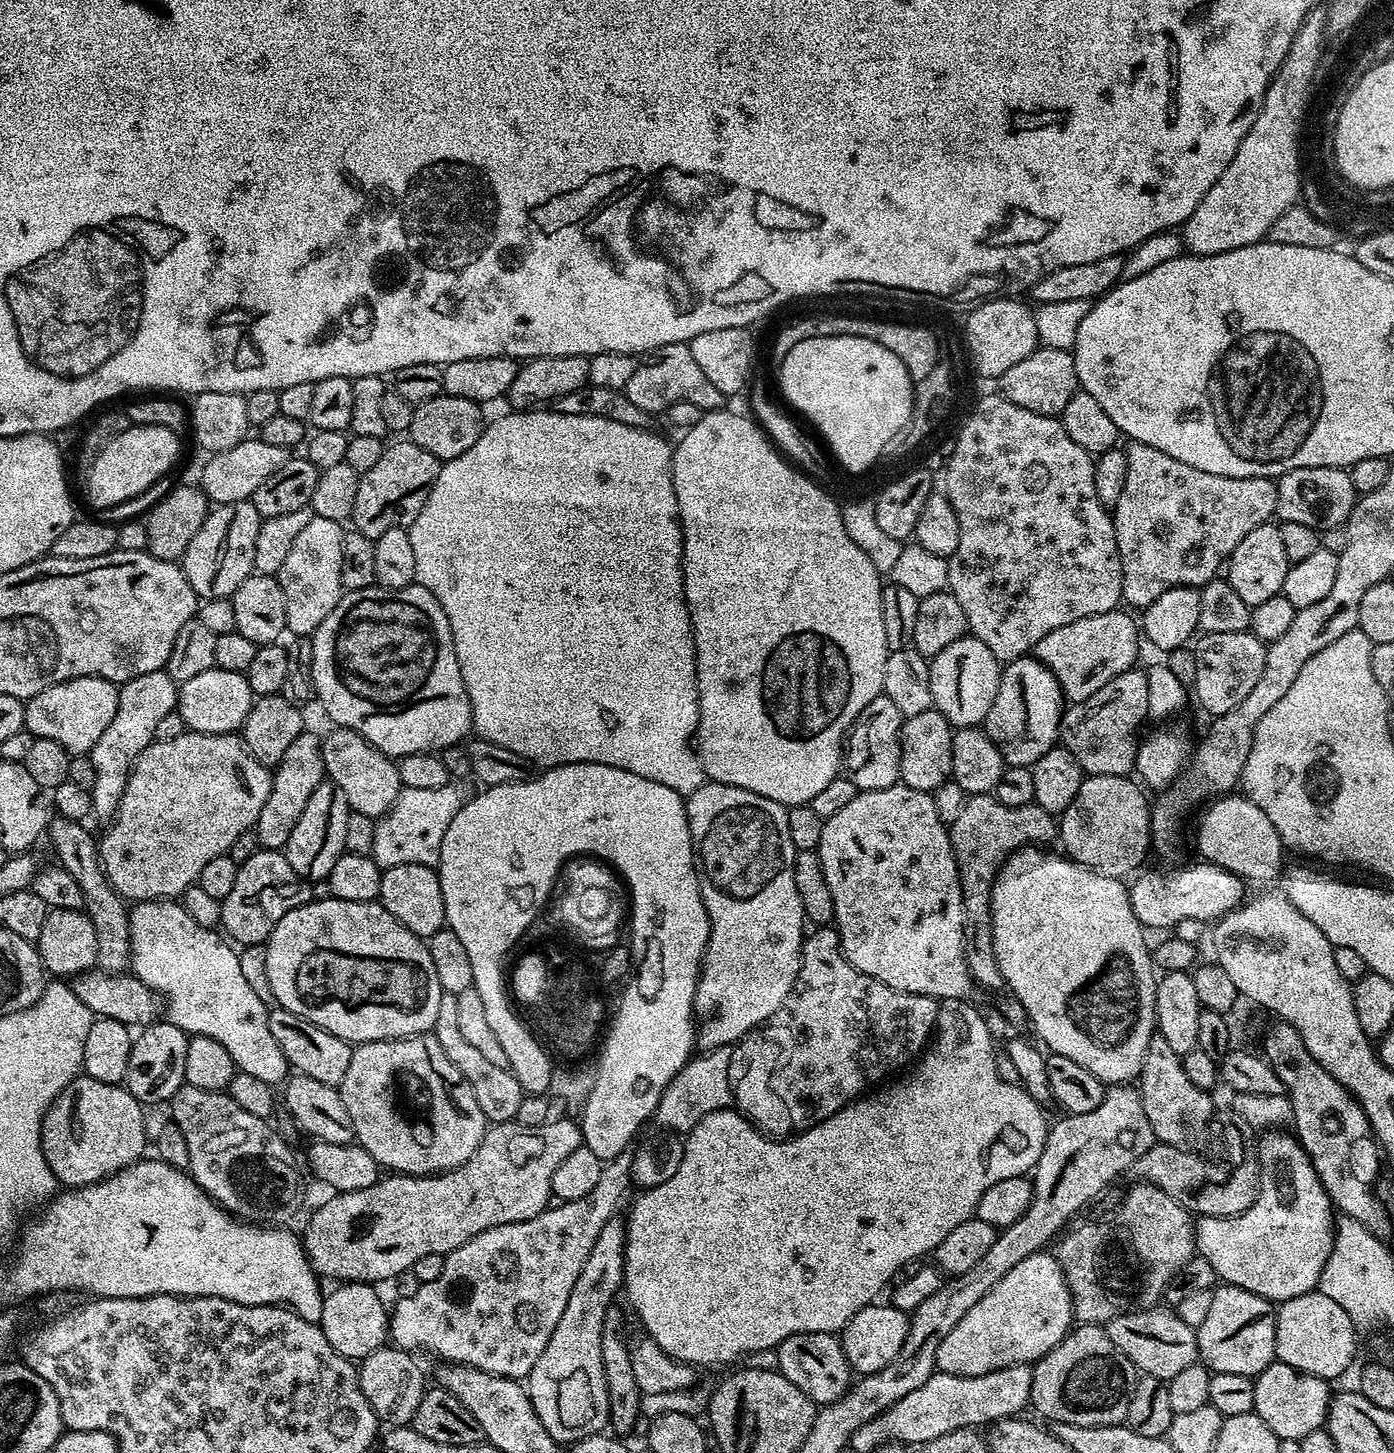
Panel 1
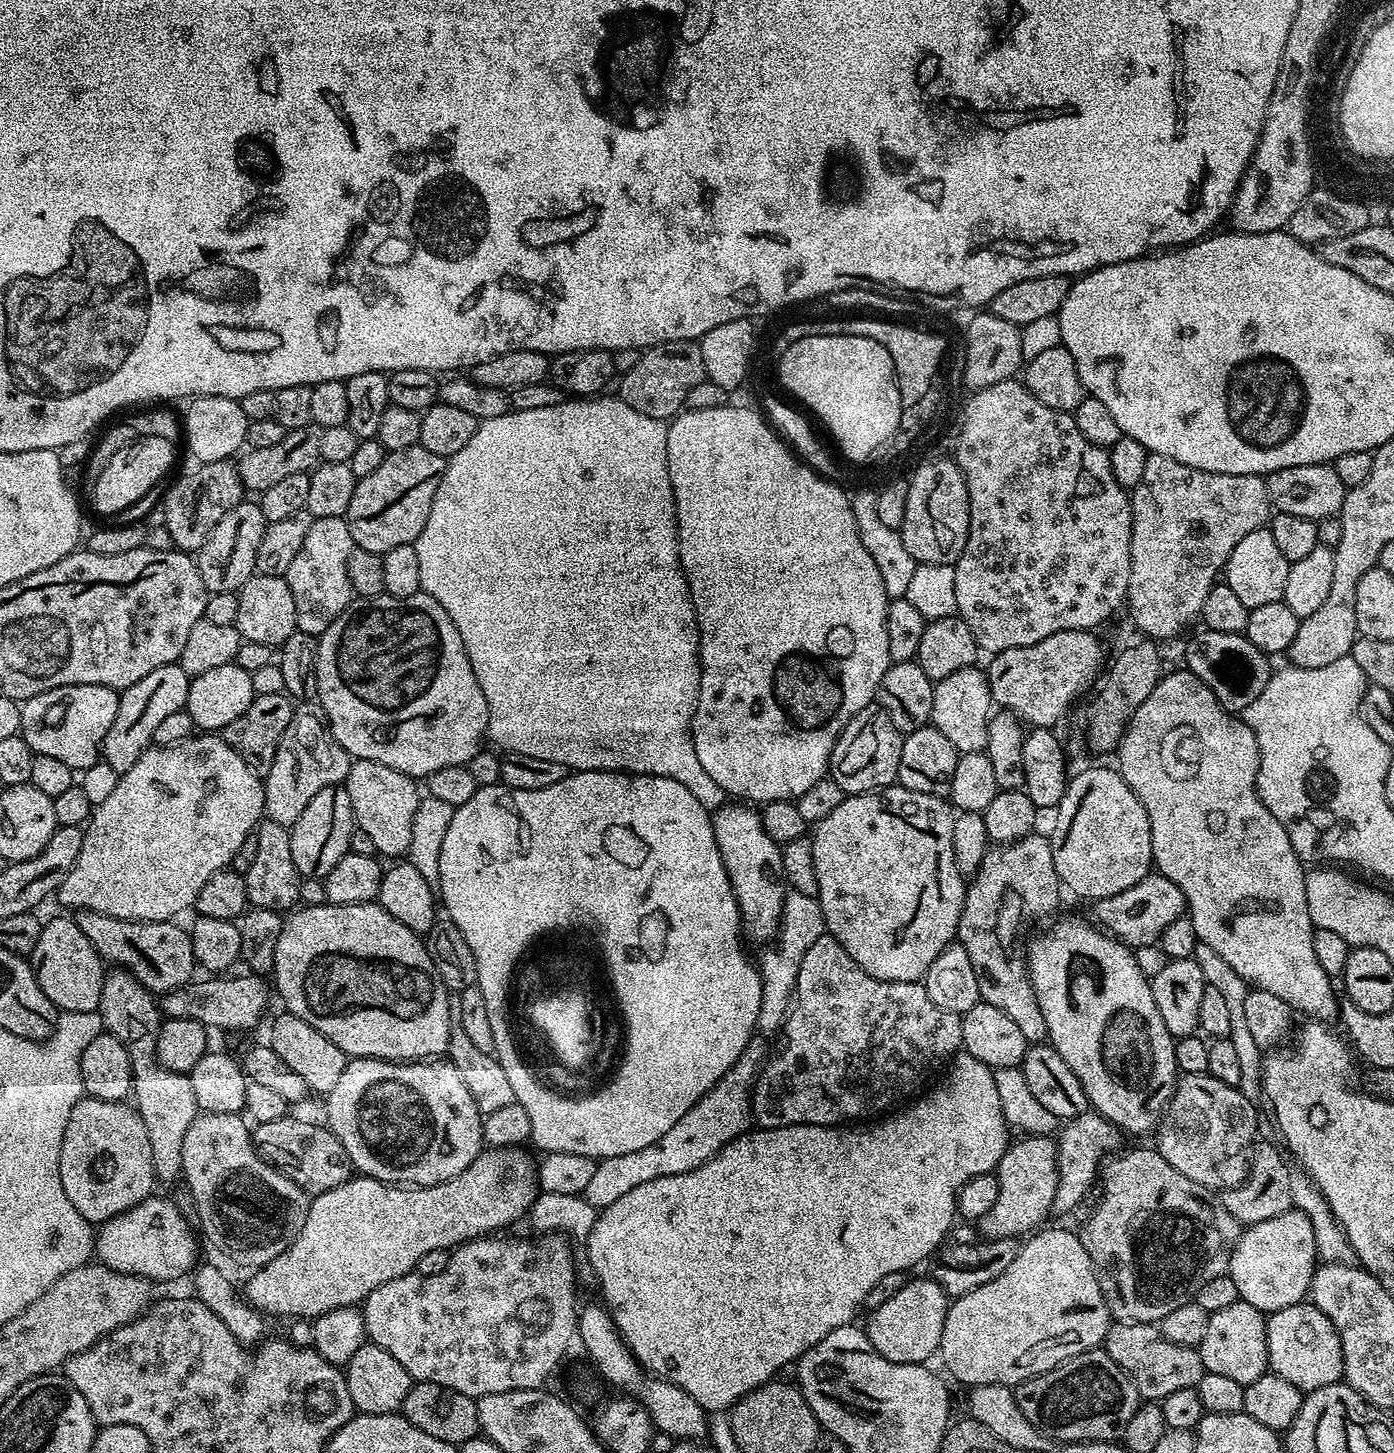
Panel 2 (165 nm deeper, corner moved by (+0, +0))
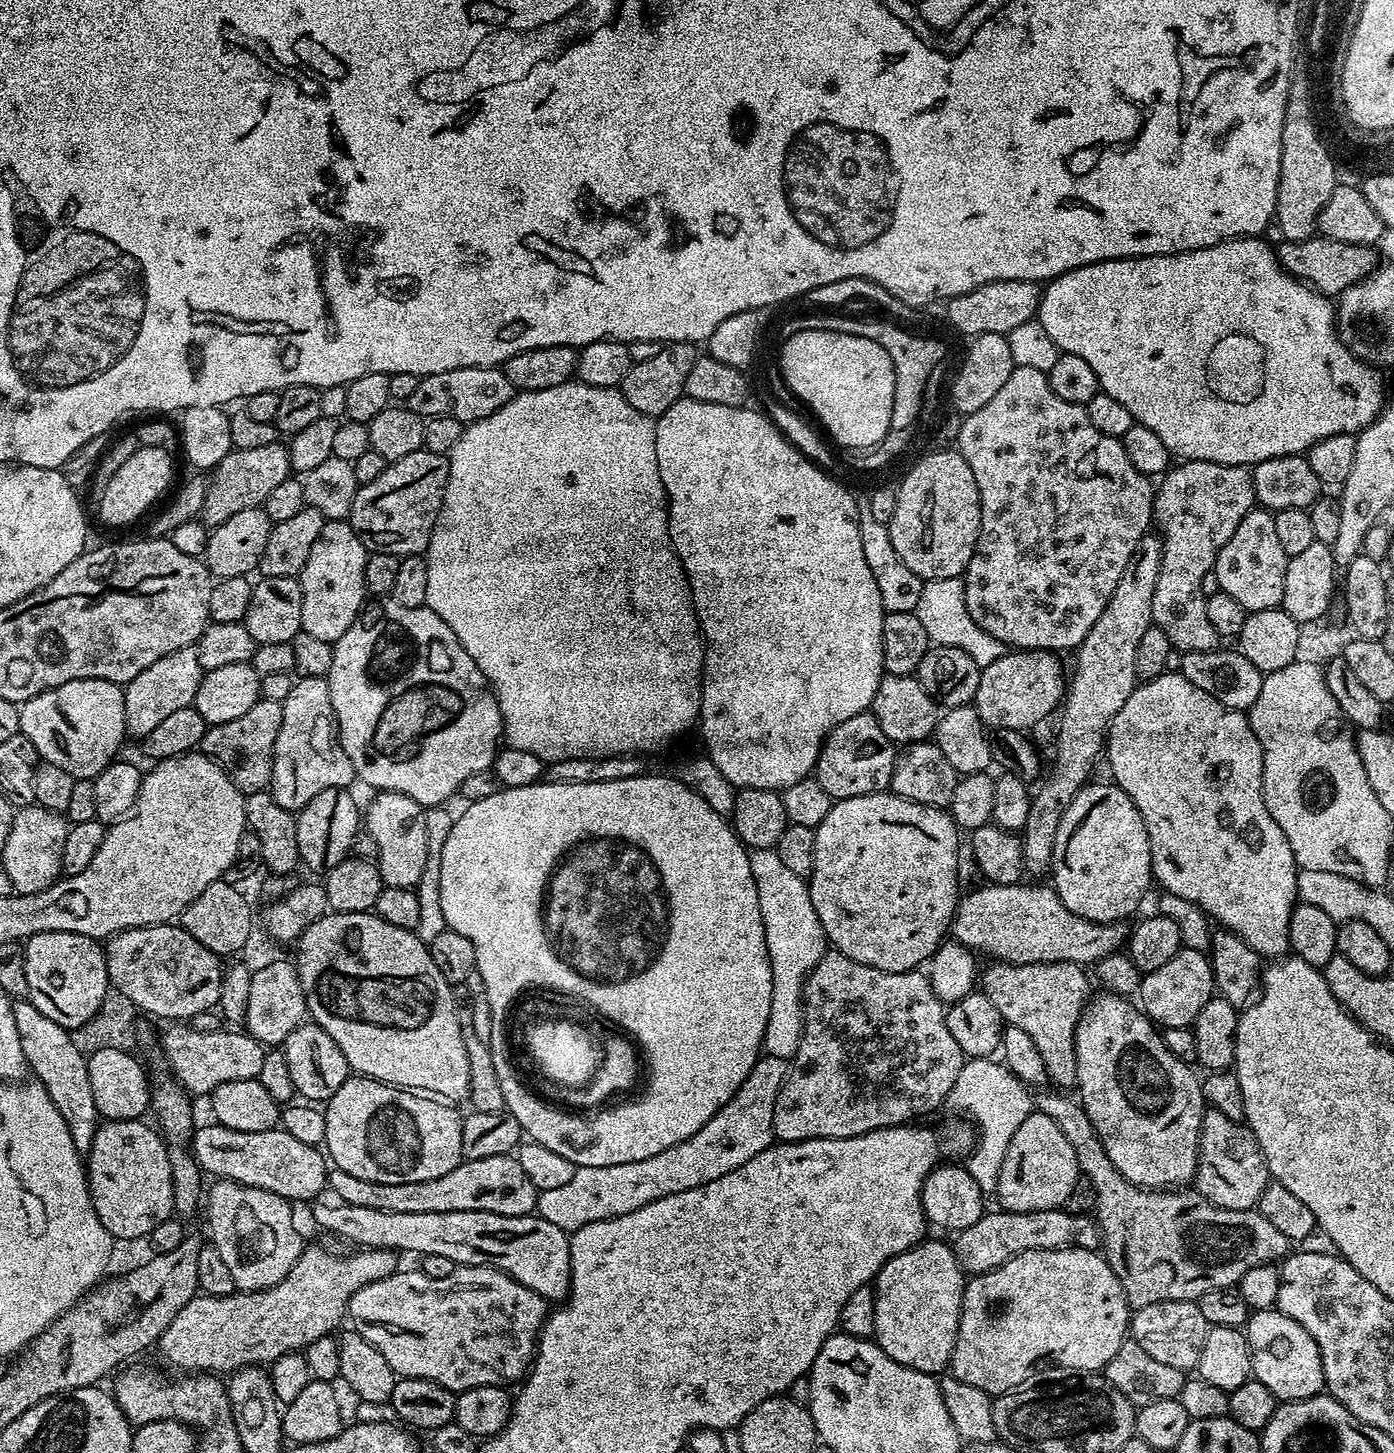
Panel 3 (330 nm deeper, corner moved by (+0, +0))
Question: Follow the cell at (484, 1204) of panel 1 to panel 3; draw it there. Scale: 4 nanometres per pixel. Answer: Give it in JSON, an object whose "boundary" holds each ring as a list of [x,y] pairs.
{"boundary":[[[308,1246],[294,1262],[290,1272],[272,1288],[259,1292],[236,1290],[228,1296],[198,1294],[186,1302],[178,1314],[174,1314],[174,1322],[170,1322],[170,1326],[166,1326],[160,1335],[158,1349],[161,1358],[170,1367],[181,1368],[179,1371],[184,1374],[233,1374],[242,1368],[271,1366],[283,1355],[303,1353],[310,1342],[318,1342],[318,1338],[335,1333],[341,1327],[340,1319],[345,1319],[350,1298],[362,1290],[362,1286],[378,1282],[397,1271],[398,1256],[395,1251],[373,1248],[353,1252],[356,1252],[353,1256],[339,1260],[324,1248]]]}

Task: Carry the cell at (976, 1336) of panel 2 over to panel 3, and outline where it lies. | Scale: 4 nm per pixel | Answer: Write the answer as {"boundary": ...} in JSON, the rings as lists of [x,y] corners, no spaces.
{"boundary":[[[1063,1248],[1062,1250],[1026,1250],[1022,1254],[1012,1256],[1002,1266],[989,1272],[973,1275],[964,1285],[964,1307],[960,1310],[960,1325],[956,1335],[956,1345],[950,1361],[951,1375],[957,1376],[962,1382],[970,1382],[970,1386],[978,1386],[978,1390],[986,1390],[989,1396],[1003,1396],[1005,1392],[1015,1392],[1027,1385],[1028,1380],[1036,1372],[1036,1367],[1043,1360],[1049,1360],[1060,1368],[1072,1368],[1076,1374],[1096,1374],[1104,1369],[1118,1354],[1118,1346],[1122,1346],[1130,1332],[1130,1309],[1128,1299],[1122,1290],[1122,1282],[1114,1274],[1107,1260],[1099,1251],[1091,1248]]]}

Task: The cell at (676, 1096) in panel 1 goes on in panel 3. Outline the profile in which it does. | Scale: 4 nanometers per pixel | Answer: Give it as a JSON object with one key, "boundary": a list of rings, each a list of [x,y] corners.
{"boundary":[[[761,1055],[734,1098],[730,1098],[730,1102],[726,1102],[726,1106],[722,1106],[698,1134],[642,1162],[577,1168],[570,1182],[539,1193],[535,1211],[546,1218],[546,1222],[554,1222],[554,1226],[571,1234],[590,1222],[630,1214],[650,1202],[658,1202],[658,1198],[682,1194],[682,1190],[694,1190],[694,1186],[706,1186],[706,1182],[714,1182],[714,1178],[722,1178],[722,1174],[746,1166],[750,1158],[762,1154],[762,1150],[774,1143],[774,1102],[778,1102],[778,1094],[788,1080],[789,1071],[789,1061]]]}

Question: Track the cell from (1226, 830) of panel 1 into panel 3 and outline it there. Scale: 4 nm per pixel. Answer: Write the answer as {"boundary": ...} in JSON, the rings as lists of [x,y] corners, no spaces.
{"boundary":[[[1166,670],[1161,676],[1155,676],[1153,680],[1145,680],[1137,683],[1136,688],[1130,694],[1130,698],[1126,698],[1126,706],[1122,706],[1122,710],[1118,710],[1118,714],[1114,714],[1106,737],[1106,760],[1107,756],[1108,764],[1112,767],[1111,779],[1119,788],[1126,790],[1126,794],[1130,794],[1134,806],[1138,806],[1138,814],[1142,814],[1142,818],[1146,822],[1146,834],[1150,838],[1150,854],[1152,855],[1152,875],[1155,883],[1157,885],[1161,884],[1164,887],[1163,891],[1167,895],[1186,898],[1190,902],[1197,904],[1221,929],[1238,934],[1238,938],[1242,938],[1242,942],[1246,942],[1246,946],[1254,949],[1261,958],[1283,957],[1289,951],[1290,914],[1298,903],[1296,894],[1296,873],[1298,869],[1296,859],[1294,858],[1294,850],[1290,850],[1290,842],[1286,842],[1286,834],[1282,834],[1282,826],[1278,826],[1278,822],[1274,822],[1274,818],[1270,818],[1270,810],[1266,810],[1266,802],[1264,801],[1264,751],[1258,742],[1258,738],[1252,733],[1252,725],[1248,723],[1247,715],[1239,708],[1231,708],[1222,702],[1218,702],[1218,698],[1214,698],[1214,694],[1206,694],[1206,690],[1198,690],[1198,686],[1194,686],[1194,682],[1187,680],[1178,670]]]}

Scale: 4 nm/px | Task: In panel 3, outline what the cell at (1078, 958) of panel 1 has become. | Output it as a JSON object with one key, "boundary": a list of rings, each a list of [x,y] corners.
{"boundary":[[[1108,990],[1103,993],[1105,996],[1093,995],[1089,999],[1084,1012],[1080,1015],[1080,1021],[1076,1027],[1076,1088],[1078,1089],[1078,1099],[1084,1108],[1085,1114],[1090,1118],[1110,1162],[1114,1162],[1116,1169],[1122,1176],[1139,1188],[1149,1190],[1176,1190],[1193,1179],[1196,1175],[1196,1167],[1200,1161],[1200,1127],[1204,1121],[1206,1105],[1204,1102],[1204,1089],[1201,1077],[1192,1073],[1193,1069],[1187,1064],[1178,1062],[1170,1050],[1166,1050],[1161,1029],[1149,1020],[1147,1014],[1143,1012],[1131,999],[1116,995]]]}

